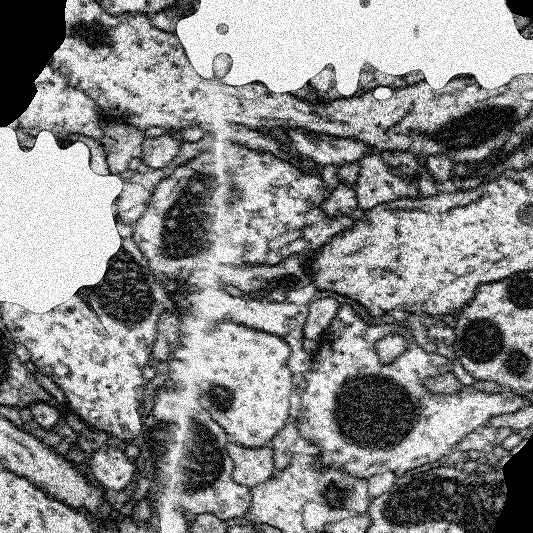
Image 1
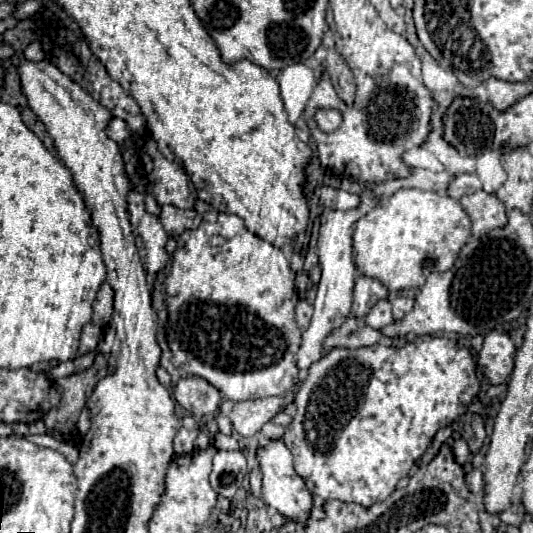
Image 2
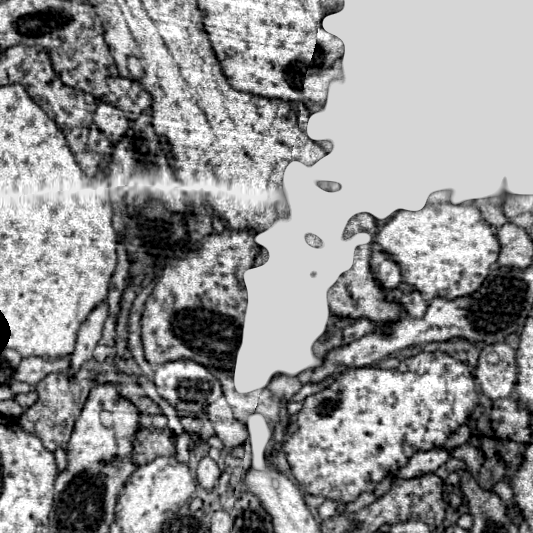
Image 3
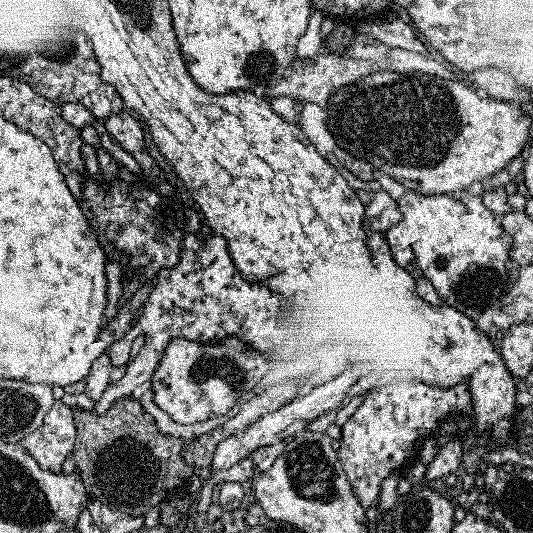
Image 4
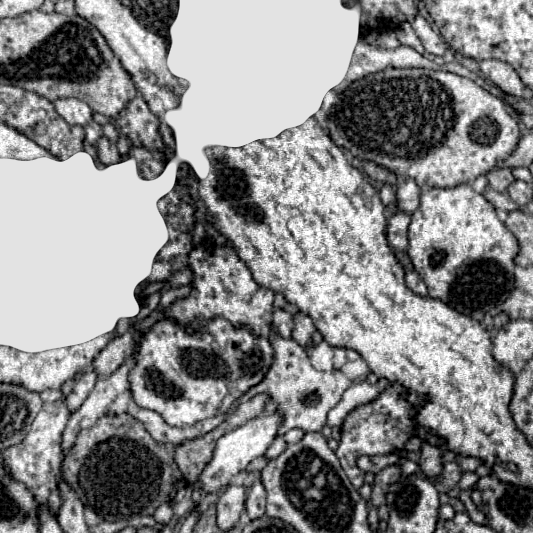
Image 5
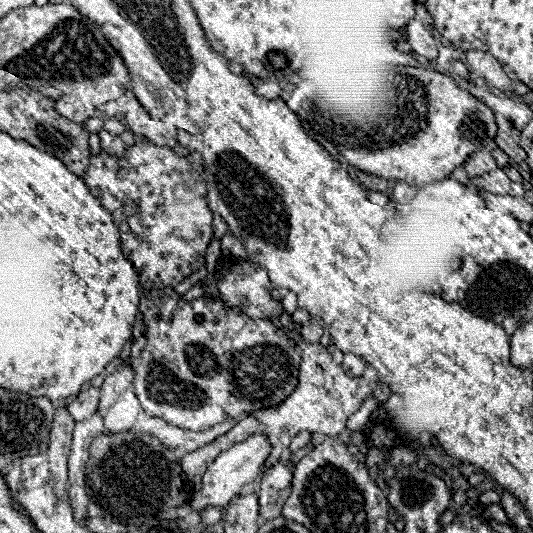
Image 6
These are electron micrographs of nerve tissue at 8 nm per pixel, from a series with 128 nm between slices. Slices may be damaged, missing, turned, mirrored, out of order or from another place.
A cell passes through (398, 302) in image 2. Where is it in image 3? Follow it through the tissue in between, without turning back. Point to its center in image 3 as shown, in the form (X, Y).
(416, 307)

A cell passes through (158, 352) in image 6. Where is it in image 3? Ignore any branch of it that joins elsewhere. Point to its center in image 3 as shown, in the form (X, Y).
(188, 385)

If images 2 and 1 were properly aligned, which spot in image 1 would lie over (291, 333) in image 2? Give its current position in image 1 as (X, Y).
(189, 261)

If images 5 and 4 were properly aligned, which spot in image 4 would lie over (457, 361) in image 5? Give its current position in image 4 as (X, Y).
(467, 362)

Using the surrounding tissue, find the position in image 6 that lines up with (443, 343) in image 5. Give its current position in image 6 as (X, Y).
(456, 346)

